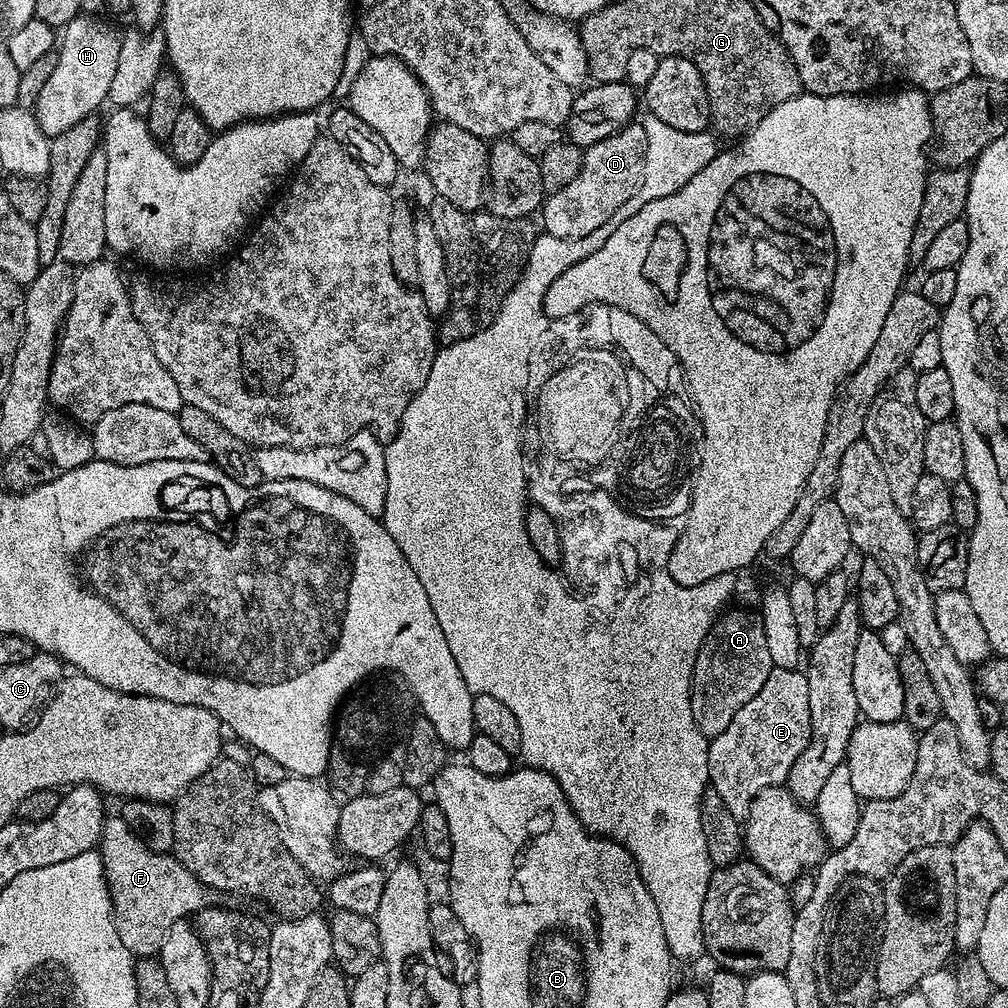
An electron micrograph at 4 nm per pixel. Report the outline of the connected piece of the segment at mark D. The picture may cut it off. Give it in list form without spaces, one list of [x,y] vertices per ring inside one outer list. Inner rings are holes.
[[[640,122],[626,124],[614,134],[610,134],[610,138],[602,138],[600,142],[594,142],[594,146],[583,149],[578,174],[574,174],[574,178],[570,178],[570,182],[566,182],[562,190],[551,193],[542,205],[543,231],[554,238],[586,238],[586,234],[601,226],[602,222],[610,217],[610,214],[614,213],[614,210],[617,210],[638,186],[644,154],[646,154],[646,133]]]

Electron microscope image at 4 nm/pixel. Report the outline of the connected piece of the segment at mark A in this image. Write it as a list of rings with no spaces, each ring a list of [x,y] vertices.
[[[755,611],[727,612],[706,634],[694,662],[690,706],[698,730],[709,738],[722,734],[730,726],[730,718],[762,690],[762,682],[766,682],[773,670],[761,617]]]

